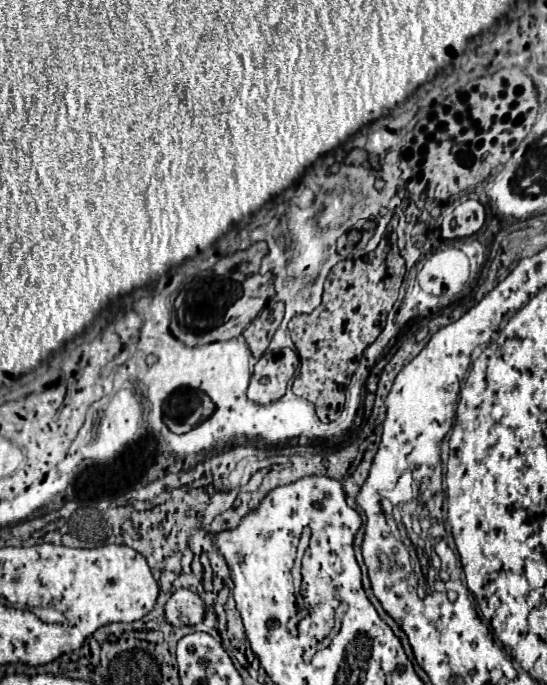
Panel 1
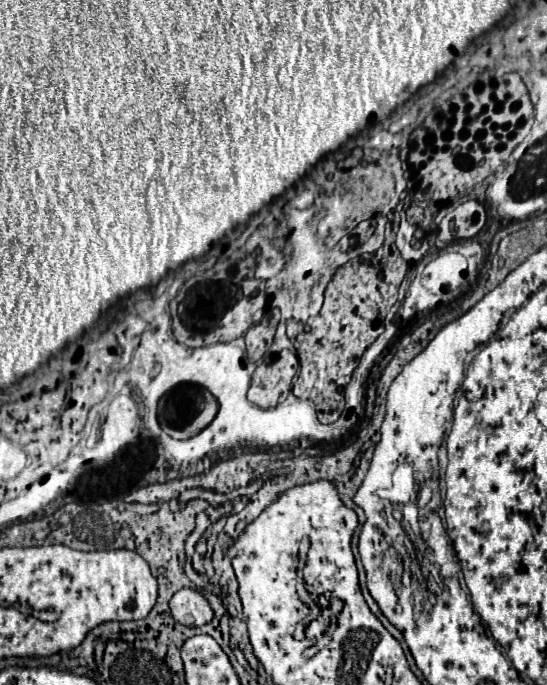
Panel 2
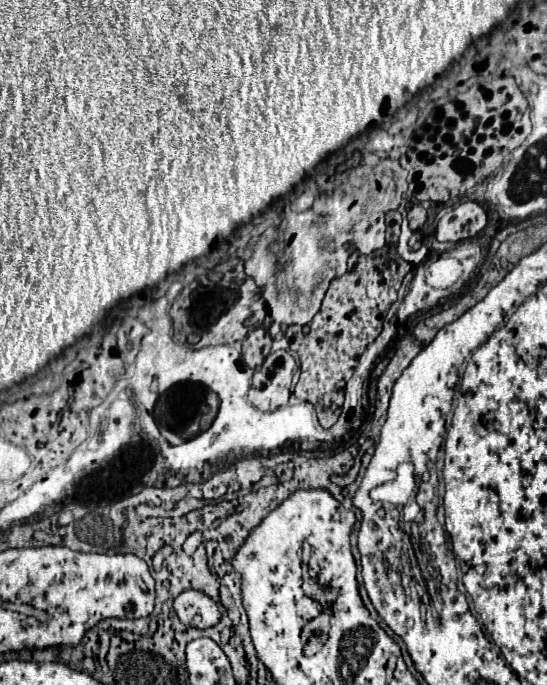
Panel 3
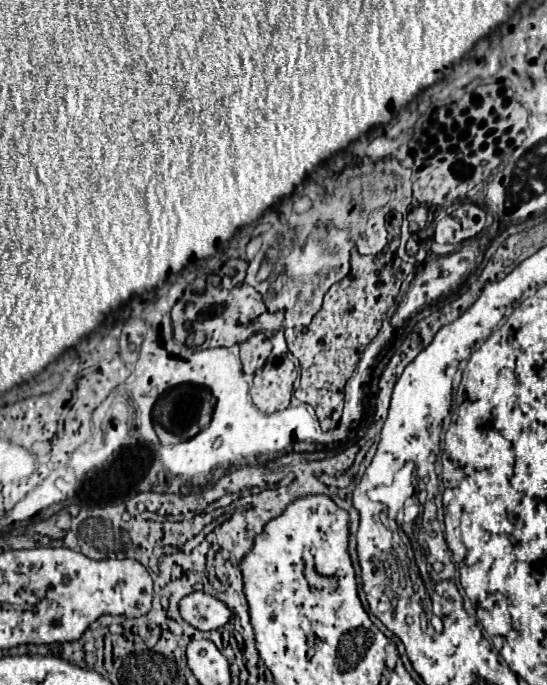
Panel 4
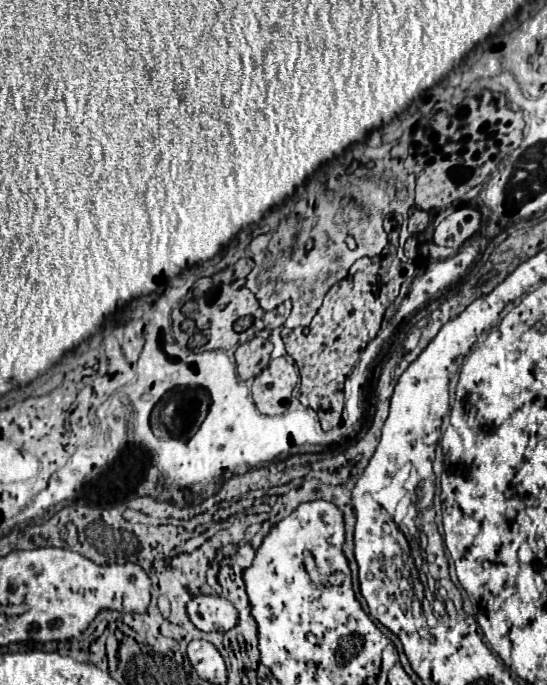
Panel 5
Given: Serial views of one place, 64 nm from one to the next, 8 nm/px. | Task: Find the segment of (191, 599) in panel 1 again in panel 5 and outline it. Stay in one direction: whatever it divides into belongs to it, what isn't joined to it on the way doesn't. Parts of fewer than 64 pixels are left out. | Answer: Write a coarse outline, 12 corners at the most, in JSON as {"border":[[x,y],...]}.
{"border":[[194,596],[190,622],[202,632],[226,632],[236,608],[220,596]]}

